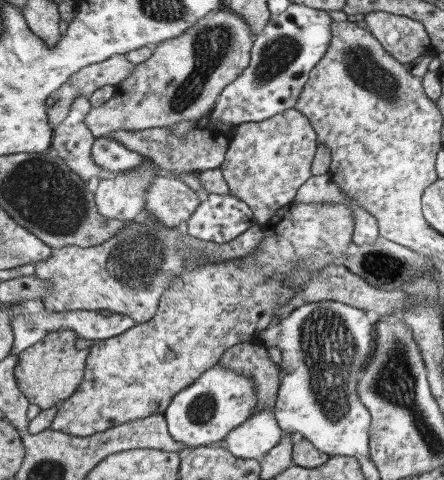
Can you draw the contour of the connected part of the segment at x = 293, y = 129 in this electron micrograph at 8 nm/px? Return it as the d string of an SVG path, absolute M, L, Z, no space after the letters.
M288 108L264 121L243 122L235 126L235 132L229 137L223 162L218 169L230 194L245 202L251 209L254 223L260 226L267 223L278 208L293 201L297 189L312 175L310 164L318 147L317 144L316 134L305 115Z

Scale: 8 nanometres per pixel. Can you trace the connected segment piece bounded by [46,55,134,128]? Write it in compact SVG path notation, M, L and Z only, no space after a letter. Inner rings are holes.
M111 55L104 61L80 68L54 94L51 94L56 101L51 107L46 108L48 124L52 128L61 124L69 105L77 95L88 98L99 87L117 86L133 73L133 68L134 65L125 58L125 55Z

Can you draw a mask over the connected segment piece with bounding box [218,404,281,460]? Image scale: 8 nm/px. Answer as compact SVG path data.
M273 404L273 407L251 415L251 418L229 430L218 446L236 458L259 460L279 443L280 434Z

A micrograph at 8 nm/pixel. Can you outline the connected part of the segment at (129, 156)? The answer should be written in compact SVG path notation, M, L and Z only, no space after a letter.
M106 135L94 139L90 148L90 157L99 168L109 172L136 168L139 163L145 161L149 161L154 166L153 161L148 157L127 150L120 142Z

